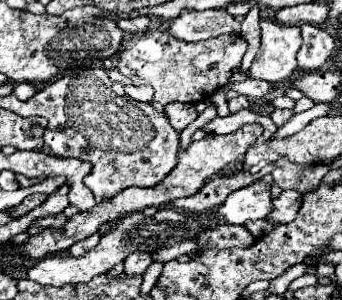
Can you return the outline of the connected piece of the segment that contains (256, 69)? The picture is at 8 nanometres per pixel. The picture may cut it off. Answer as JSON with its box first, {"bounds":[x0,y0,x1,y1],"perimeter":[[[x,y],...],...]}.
{"bounds":[248,20,302,82],"perimeter":[[[270,20],[260,22],[262,46],[248,70],[248,78],[284,82],[296,72],[296,54],[302,46],[300,28]]]}

